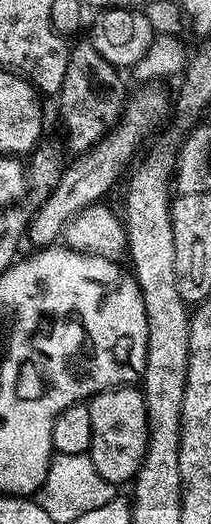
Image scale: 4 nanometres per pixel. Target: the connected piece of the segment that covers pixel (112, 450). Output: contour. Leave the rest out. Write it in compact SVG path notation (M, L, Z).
M106 389L87 402L92 424L92 447L90 456L98 475L113 487L120 487L123 481L131 482L139 472L148 453L149 424L146 413L136 393Z

